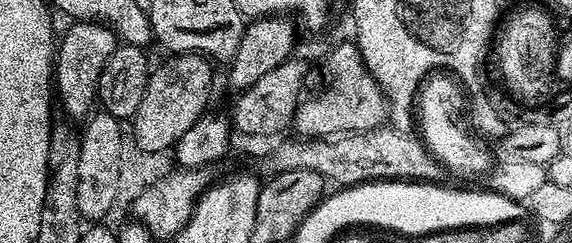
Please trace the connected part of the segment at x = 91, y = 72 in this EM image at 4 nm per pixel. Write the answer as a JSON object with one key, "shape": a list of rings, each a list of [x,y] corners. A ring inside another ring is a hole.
{"shape":[[[73,20],[72,25],[64,33],[64,38],[59,38],[54,58],[54,93],[58,98],[58,105],[64,108],[64,113],[68,117],[73,117],[77,123],[83,122],[85,118],[93,112],[94,102],[98,94],[96,88],[100,82],[100,72],[102,67],[110,59],[112,52],[118,48],[118,38],[113,29],[99,21],[78,21]]]}

